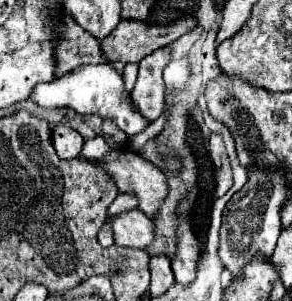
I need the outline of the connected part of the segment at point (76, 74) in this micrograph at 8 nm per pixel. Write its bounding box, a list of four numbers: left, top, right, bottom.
[29,64,149,138]

